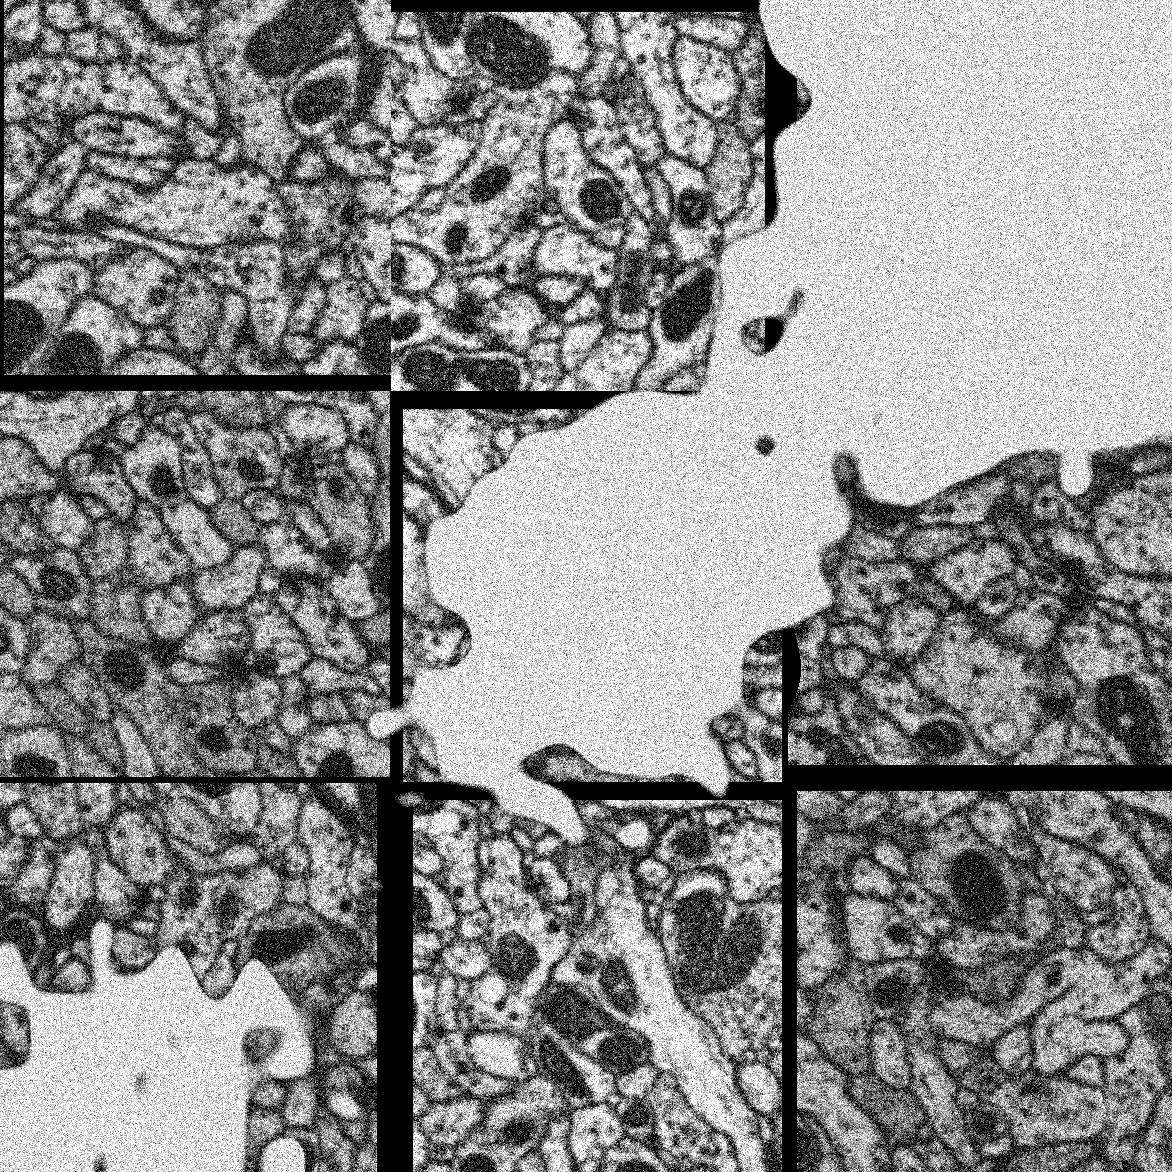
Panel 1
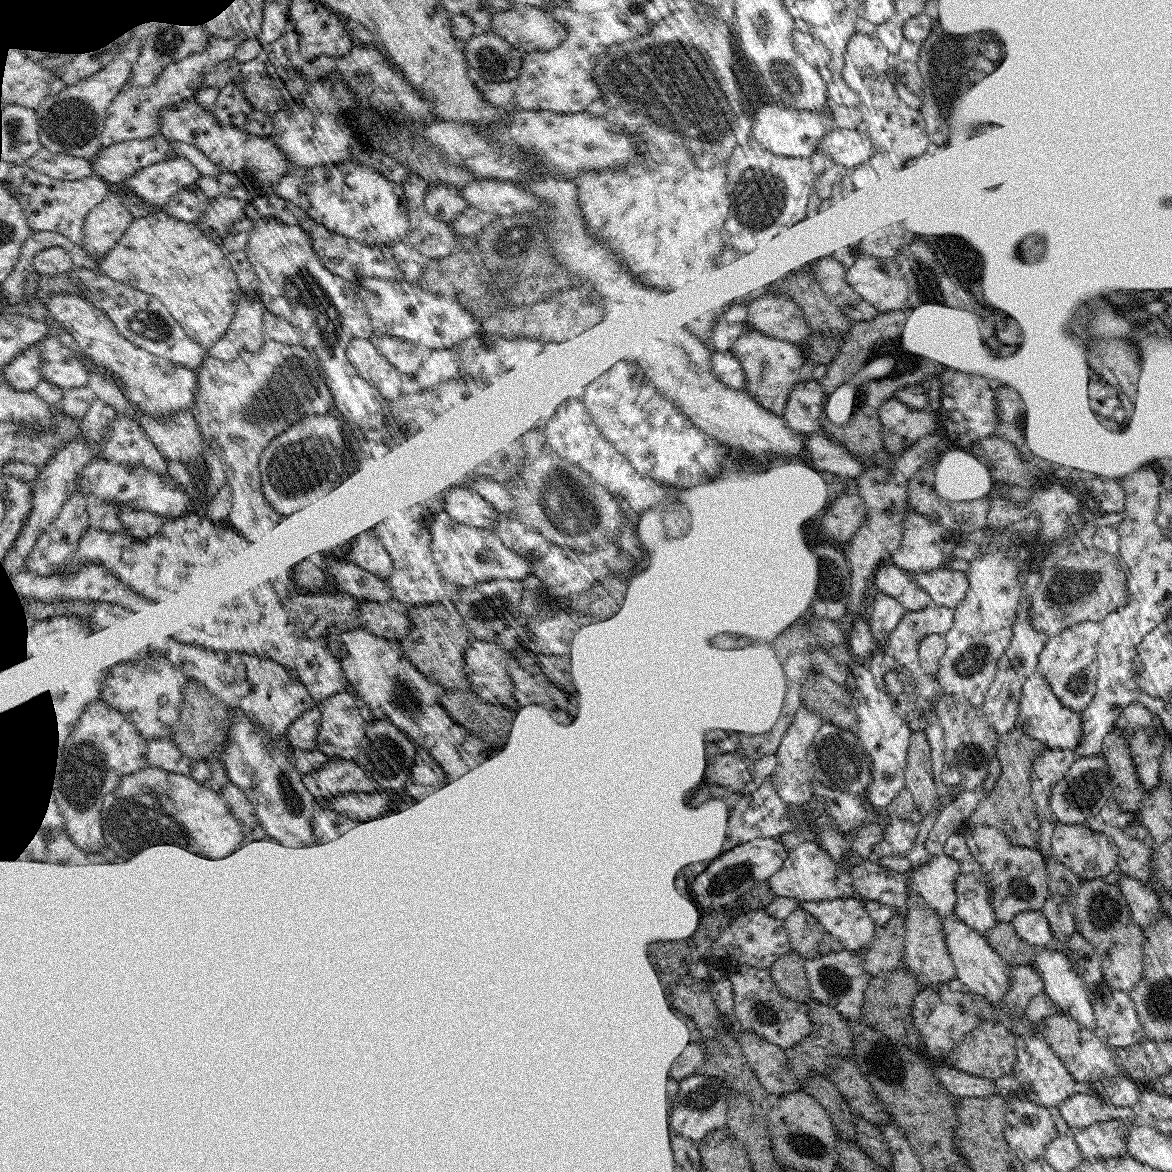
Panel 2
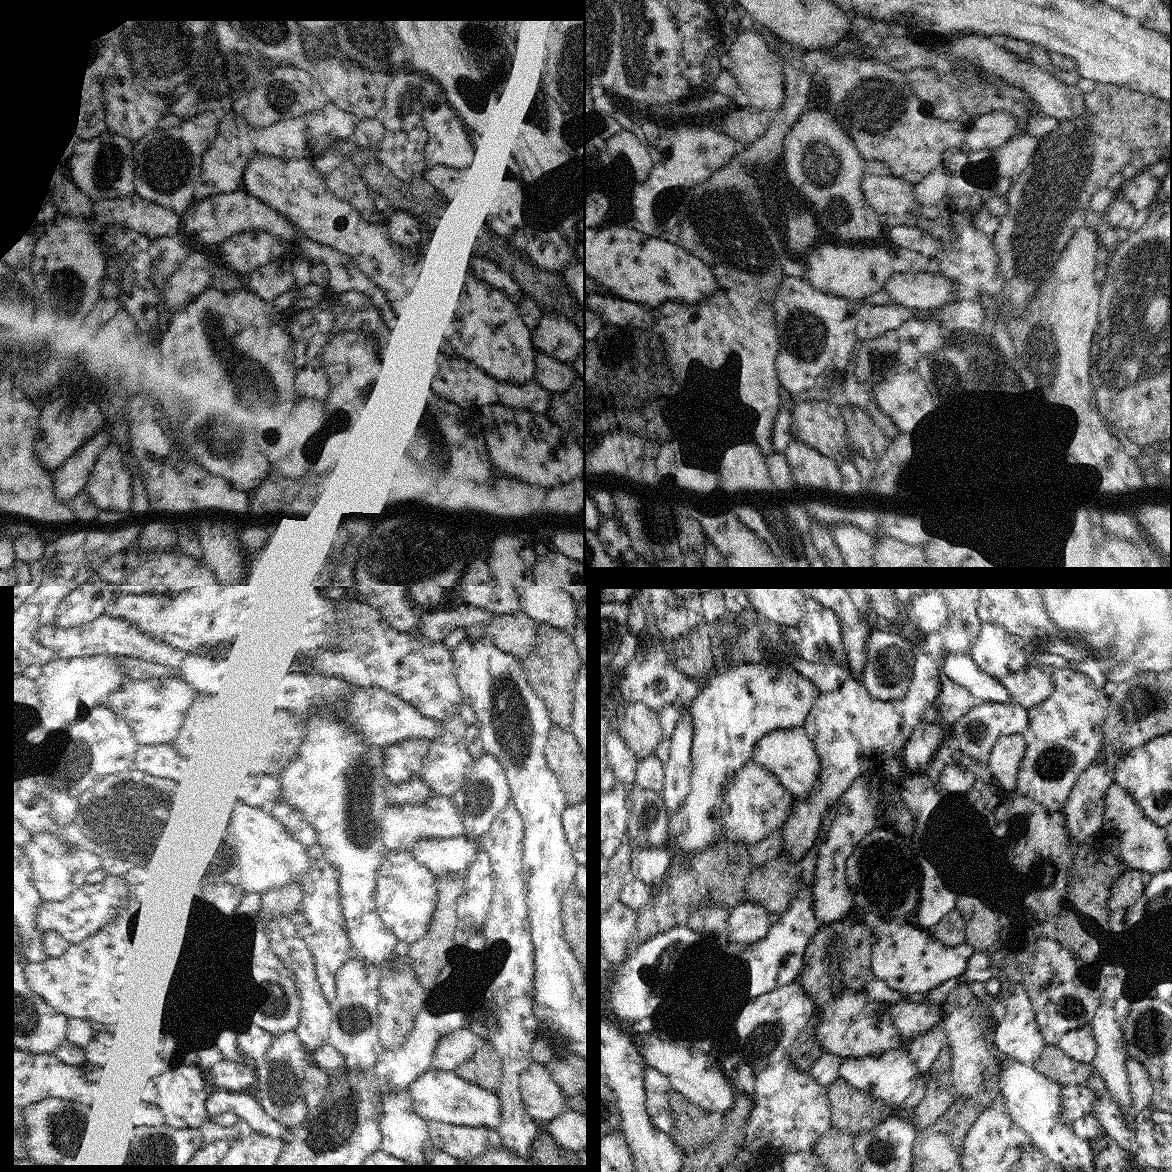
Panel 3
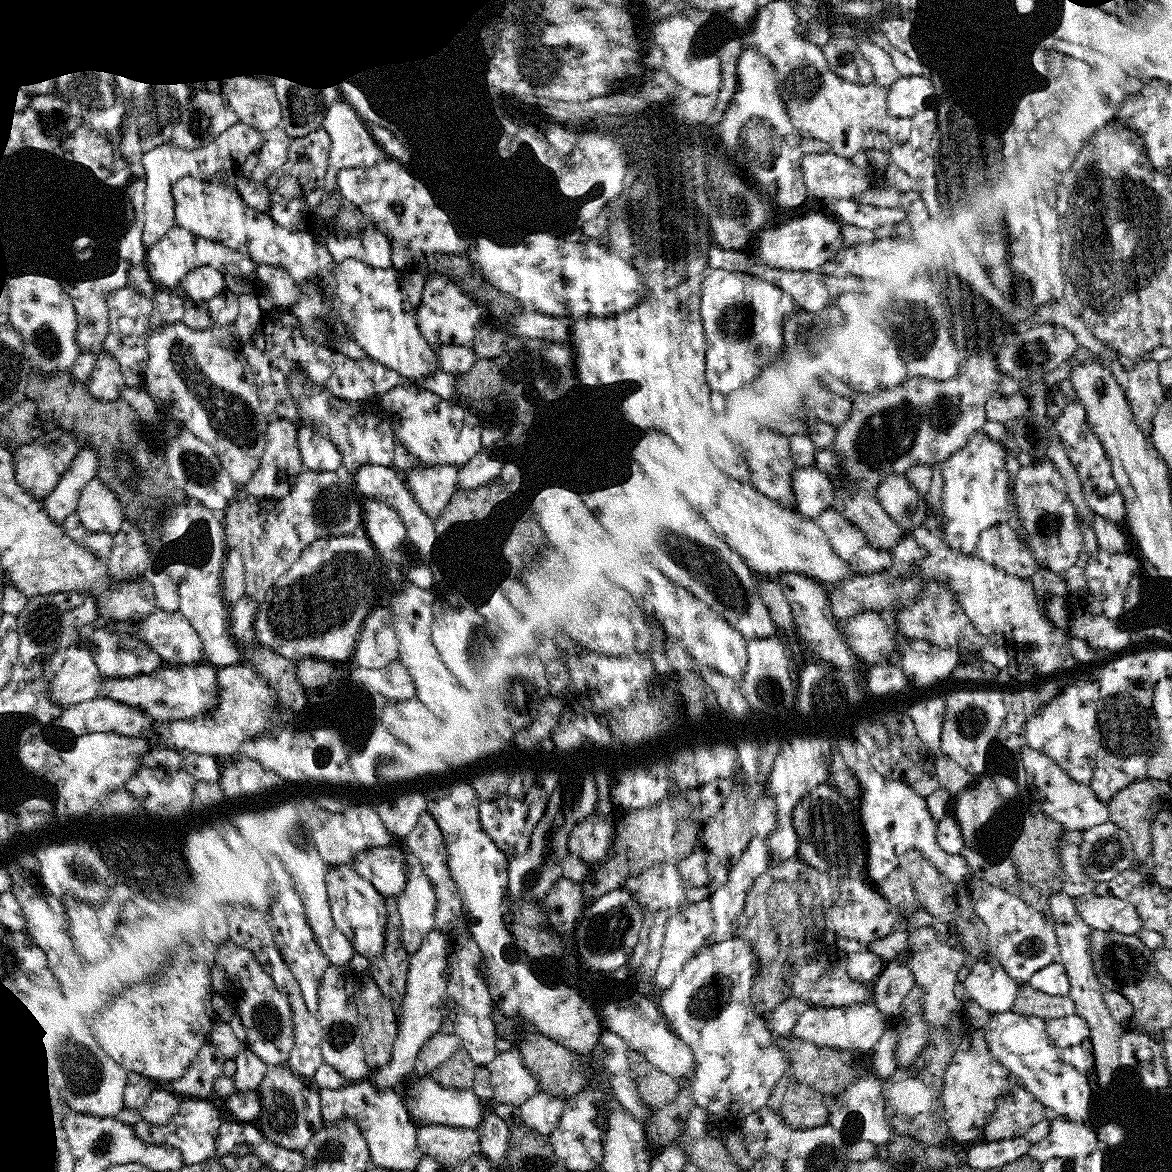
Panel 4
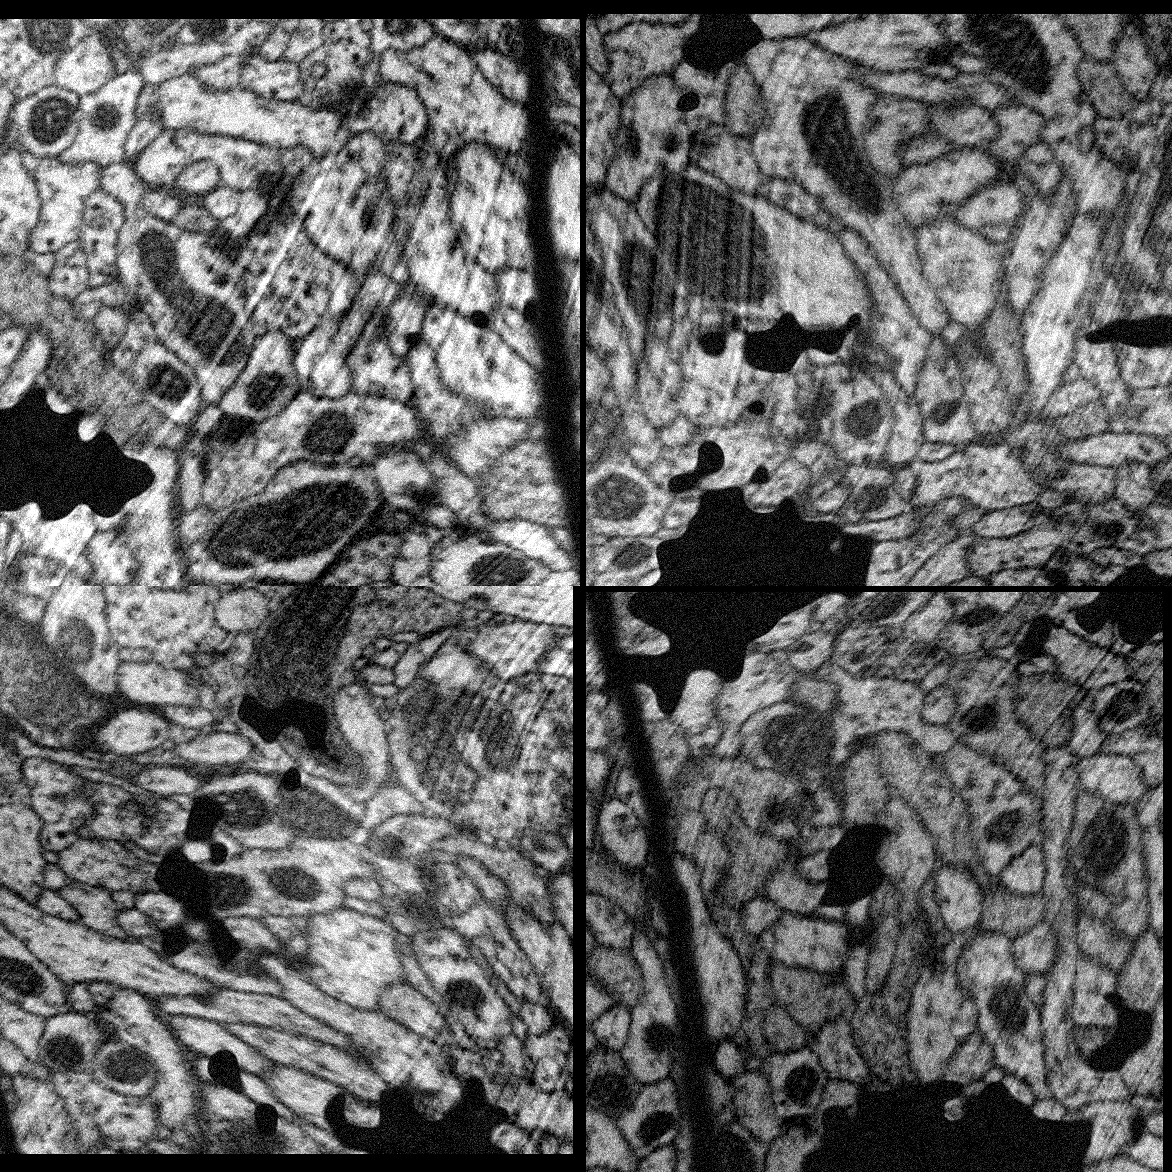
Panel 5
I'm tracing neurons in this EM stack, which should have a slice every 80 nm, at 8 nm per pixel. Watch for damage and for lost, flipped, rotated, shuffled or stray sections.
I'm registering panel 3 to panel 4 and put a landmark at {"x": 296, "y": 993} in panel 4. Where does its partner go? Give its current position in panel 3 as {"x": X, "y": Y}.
{"x": 312, "y": 974}

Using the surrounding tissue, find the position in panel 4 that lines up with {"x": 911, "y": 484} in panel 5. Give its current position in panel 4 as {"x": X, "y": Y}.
{"x": 312, "y": 1109}

